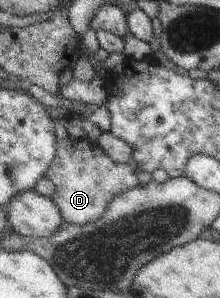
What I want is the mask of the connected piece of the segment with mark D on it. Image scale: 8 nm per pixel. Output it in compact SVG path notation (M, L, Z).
M57 138L56 141L55 159L44 177L50 179L56 188L56 194L52 197L53 203L59 208L61 217L68 224L84 226L100 220L116 197L140 184L133 163L118 164L113 162L97 142L87 138L79 140L67 138L60 141Z

